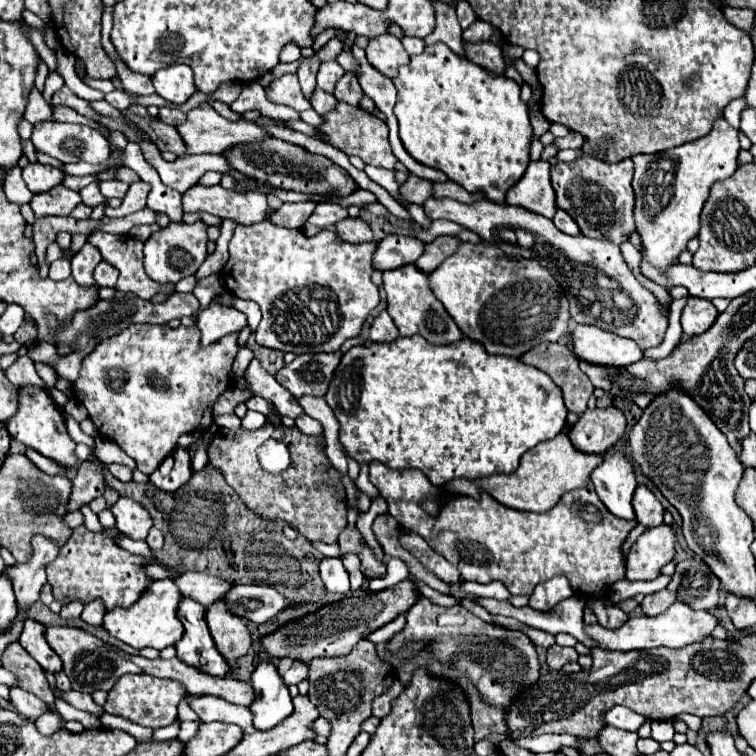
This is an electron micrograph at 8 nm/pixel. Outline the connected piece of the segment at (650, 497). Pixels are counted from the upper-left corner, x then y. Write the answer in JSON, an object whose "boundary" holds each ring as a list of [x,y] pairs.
{"boundary":[[[638,486],[636,494],[634,494],[634,512],[636,512],[636,520],[640,524],[644,524],[646,528],[658,526],[662,524],[662,514],[664,508],[660,504],[660,500],[646,488],[646,486]]]}

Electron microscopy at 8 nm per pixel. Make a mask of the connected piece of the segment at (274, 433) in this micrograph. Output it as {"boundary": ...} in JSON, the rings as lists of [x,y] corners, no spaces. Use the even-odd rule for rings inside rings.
{"boundary":[[[264,424],[260,430],[218,430],[208,446],[208,462],[210,466],[214,466],[216,470],[220,470],[220,474],[224,476],[224,480],[236,490],[236,494],[242,498],[242,502],[246,506],[250,506],[250,510],[254,514],[258,514],[260,518],[266,520],[282,520],[286,524],[292,524],[304,538],[308,538],[310,542],[324,542],[324,544],[336,544],[340,532],[346,528],[346,492],[344,486],[340,482],[340,474],[336,472],[336,468],[330,464],[330,460],[324,454],[324,440],[322,438],[312,438],[302,434],[298,428],[284,428],[284,426],[270,426]],[[268,438],[274,440],[282,440],[288,444],[290,448],[290,456],[292,456],[292,466],[282,472],[282,474],[268,474],[266,470],[262,470],[258,458],[256,458],[256,448],[266,442]]]}

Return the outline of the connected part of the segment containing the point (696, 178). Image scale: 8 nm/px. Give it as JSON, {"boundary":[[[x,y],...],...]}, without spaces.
{"boundary":[[[718,118],[714,124],[714,130],[706,134],[700,140],[694,140],[690,144],[682,144],[678,148],[670,148],[658,154],[646,154],[646,156],[634,156],[634,220],[636,220],[636,232],[642,238],[642,260],[646,260],[650,266],[654,266],[660,272],[666,272],[674,264],[678,264],[678,256],[686,250],[688,240],[692,240],[700,230],[700,212],[708,198],[710,186],[716,180],[728,178],[738,168],[736,156],[738,156],[740,144],[738,144],[738,130],[732,128],[724,118]]]}

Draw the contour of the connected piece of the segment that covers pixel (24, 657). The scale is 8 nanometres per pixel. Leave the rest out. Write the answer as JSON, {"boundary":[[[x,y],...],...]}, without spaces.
{"boundary":[[[8,644],[4,654],[2,654],[2,666],[6,666],[6,662],[14,662],[12,672],[18,678],[18,686],[32,692],[34,696],[38,696],[40,700],[44,700],[46,704],[54,704],[54,694],[50,690],[50,684],[46,680],[46,672],[42,666],[36,664],[34,658],[30,658],[30,654],[18,644]]]}

